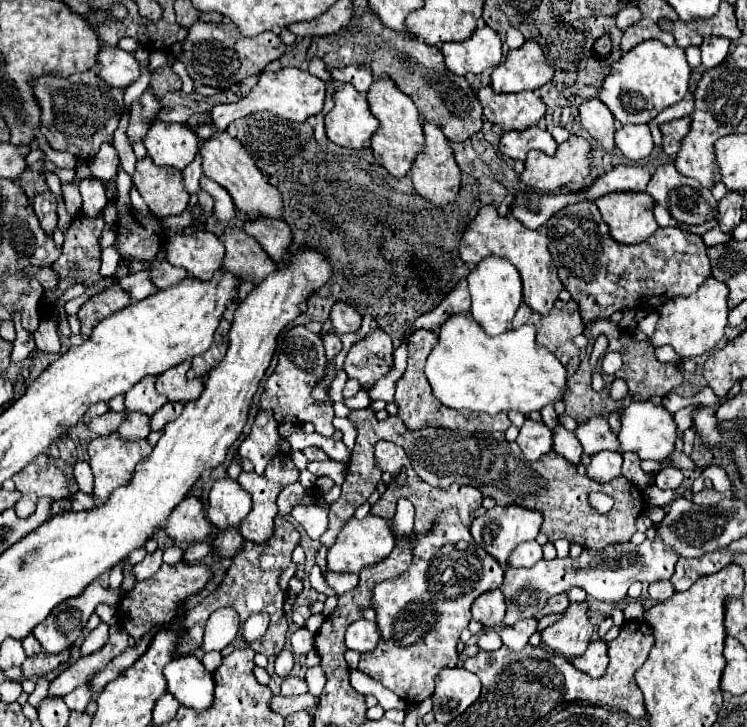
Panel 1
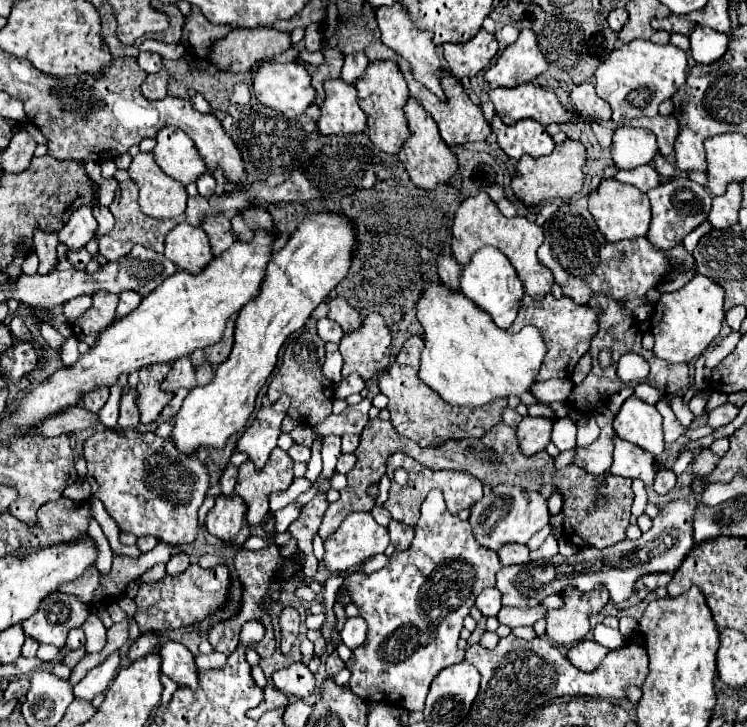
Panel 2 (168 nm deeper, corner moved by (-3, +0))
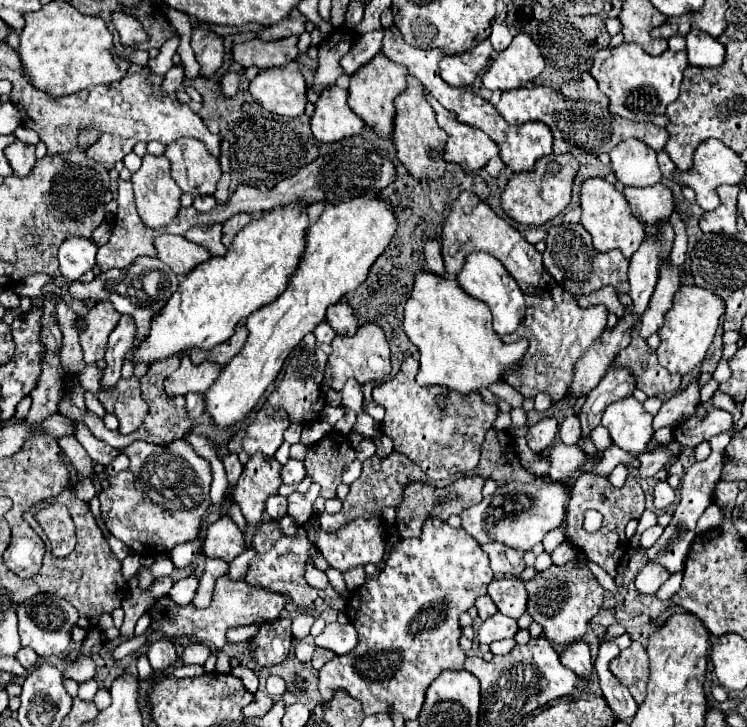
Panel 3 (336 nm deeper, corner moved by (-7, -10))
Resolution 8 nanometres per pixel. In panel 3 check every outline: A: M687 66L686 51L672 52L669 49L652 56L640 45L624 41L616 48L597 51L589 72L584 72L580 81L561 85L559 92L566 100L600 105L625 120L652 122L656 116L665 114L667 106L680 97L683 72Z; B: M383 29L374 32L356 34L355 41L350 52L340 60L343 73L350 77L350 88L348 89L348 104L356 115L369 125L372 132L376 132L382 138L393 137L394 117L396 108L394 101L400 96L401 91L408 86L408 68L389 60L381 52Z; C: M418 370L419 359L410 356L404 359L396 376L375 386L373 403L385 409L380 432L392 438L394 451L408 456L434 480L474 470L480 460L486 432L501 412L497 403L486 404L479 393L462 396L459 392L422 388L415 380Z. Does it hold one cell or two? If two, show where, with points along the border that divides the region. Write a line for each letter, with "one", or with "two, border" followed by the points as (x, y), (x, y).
A: two, border (589, 72), (597, 83), (598, 88), (608, 99), (609, 108)
B: two, border (380, 52), (369, 62), (362, 65), (351, 77)
C: one

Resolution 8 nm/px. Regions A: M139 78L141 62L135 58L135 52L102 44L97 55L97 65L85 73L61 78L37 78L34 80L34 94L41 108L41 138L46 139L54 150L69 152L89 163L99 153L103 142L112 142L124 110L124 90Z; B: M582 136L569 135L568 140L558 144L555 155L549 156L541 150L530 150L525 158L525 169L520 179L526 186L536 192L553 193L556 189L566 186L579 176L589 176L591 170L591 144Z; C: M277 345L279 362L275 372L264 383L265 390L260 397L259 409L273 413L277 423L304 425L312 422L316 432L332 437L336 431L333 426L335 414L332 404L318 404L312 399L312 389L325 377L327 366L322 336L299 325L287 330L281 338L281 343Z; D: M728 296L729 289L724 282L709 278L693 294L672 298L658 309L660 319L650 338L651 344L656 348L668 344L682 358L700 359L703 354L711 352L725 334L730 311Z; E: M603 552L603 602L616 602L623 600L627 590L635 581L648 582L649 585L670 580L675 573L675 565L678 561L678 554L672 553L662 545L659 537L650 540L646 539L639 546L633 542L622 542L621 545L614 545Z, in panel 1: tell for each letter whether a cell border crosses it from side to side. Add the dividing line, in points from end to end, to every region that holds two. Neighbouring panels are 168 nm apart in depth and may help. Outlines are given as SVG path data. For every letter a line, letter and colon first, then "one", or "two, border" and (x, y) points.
A: two, border (97, 64), (97, 73), (100, 79), (108, 85), (113, 85), (123, 90)
B: one
C: one
D: one
E: one

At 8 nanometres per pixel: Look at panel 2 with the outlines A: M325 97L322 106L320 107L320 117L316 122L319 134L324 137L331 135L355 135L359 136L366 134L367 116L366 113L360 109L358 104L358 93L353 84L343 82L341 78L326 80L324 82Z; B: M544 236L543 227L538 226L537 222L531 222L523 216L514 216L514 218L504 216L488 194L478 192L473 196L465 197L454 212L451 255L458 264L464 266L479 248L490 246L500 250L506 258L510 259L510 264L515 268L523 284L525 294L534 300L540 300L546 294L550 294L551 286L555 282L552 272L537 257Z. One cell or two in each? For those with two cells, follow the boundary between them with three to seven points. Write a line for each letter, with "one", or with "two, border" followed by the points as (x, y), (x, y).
A: one
B: one

